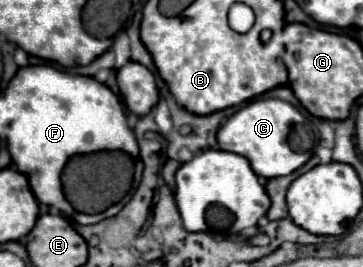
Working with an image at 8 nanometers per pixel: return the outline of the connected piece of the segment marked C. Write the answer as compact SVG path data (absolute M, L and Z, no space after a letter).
M257 98L235 112L217 132L217 142L221 150L235 152L251 162L251 168L257 176L263 178L277 178L287 176L301 168L309 158L311 152L293 152L287 144L289 130L295 122L303 122L303 114L289 102L279 98Z

